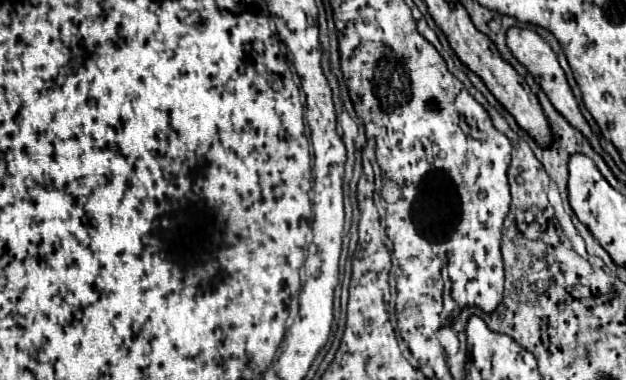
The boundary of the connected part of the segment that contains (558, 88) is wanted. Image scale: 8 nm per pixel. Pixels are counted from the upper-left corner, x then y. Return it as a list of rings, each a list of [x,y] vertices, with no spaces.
[[[510,27],[508,33],[506,33],[506,43],[508,43],[512,55],[514,55],[514,57],[532,73],[532,77],[540,83],[540,87],[544,89],[544,93],[548,95],[548,99],[552,101],[552,105],[560,111],[560,115],[562,115],[572,127],[580,129],[580,133],[584,133],[584,137],[586,137],[586,139],[592,143],[592,147],[600,153],[602,147],[600,147],[600,143],[598,143],[598,137],[592,133],[588,121],[586,121],[584,115],[580,113],[580,107],[578,107],[578,103],[576,103],[576,99],[574,99],[574,95],[572,95],[572,91],[570,91],[570,85],[568,85],[565,72],[562,67],[560,67],[560,63],[558,63],[558,59],[556,59],[556,53],[552,51],[552,47],[550,47],[536,31],[532,31],[532,29],[522,29],[522,27]]]

